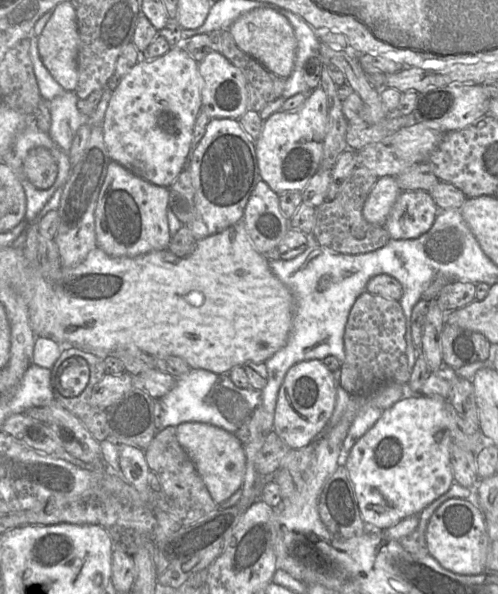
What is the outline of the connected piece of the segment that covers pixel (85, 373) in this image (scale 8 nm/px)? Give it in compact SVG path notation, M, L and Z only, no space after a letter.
M74 356L64 361L57 370L61 372L55 377L55 386L65 398L74 398L80 395L86 388L89 377L89 365L87 361L80 357Z

